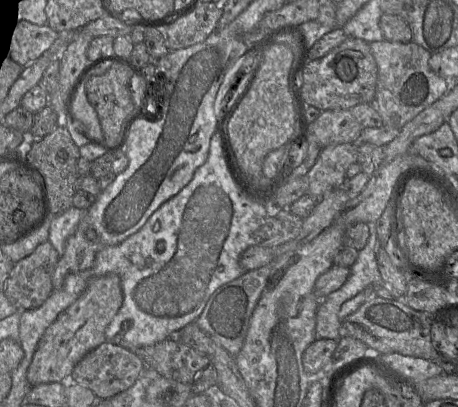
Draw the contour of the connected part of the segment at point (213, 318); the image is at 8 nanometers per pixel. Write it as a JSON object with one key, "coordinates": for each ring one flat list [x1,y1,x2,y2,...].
{"coordinates":[[272,262,260,268,250,270,240,277,220,286,210,297,195,323,205,331,216,344,222,346,232,356,236,356,243,347,252,313,267,285]]}

